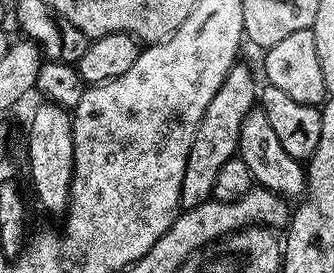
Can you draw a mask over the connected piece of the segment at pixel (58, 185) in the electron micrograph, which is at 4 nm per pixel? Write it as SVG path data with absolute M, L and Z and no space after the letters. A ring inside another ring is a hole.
M41 102L28 124L28 176L40 204L48 212L67 213L68 195L74 174L74 138L69 109Z

